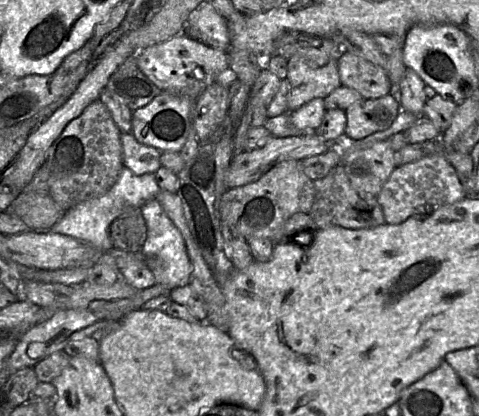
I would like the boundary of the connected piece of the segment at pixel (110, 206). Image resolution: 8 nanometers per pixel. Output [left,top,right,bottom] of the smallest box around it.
[47,165,159,253]

